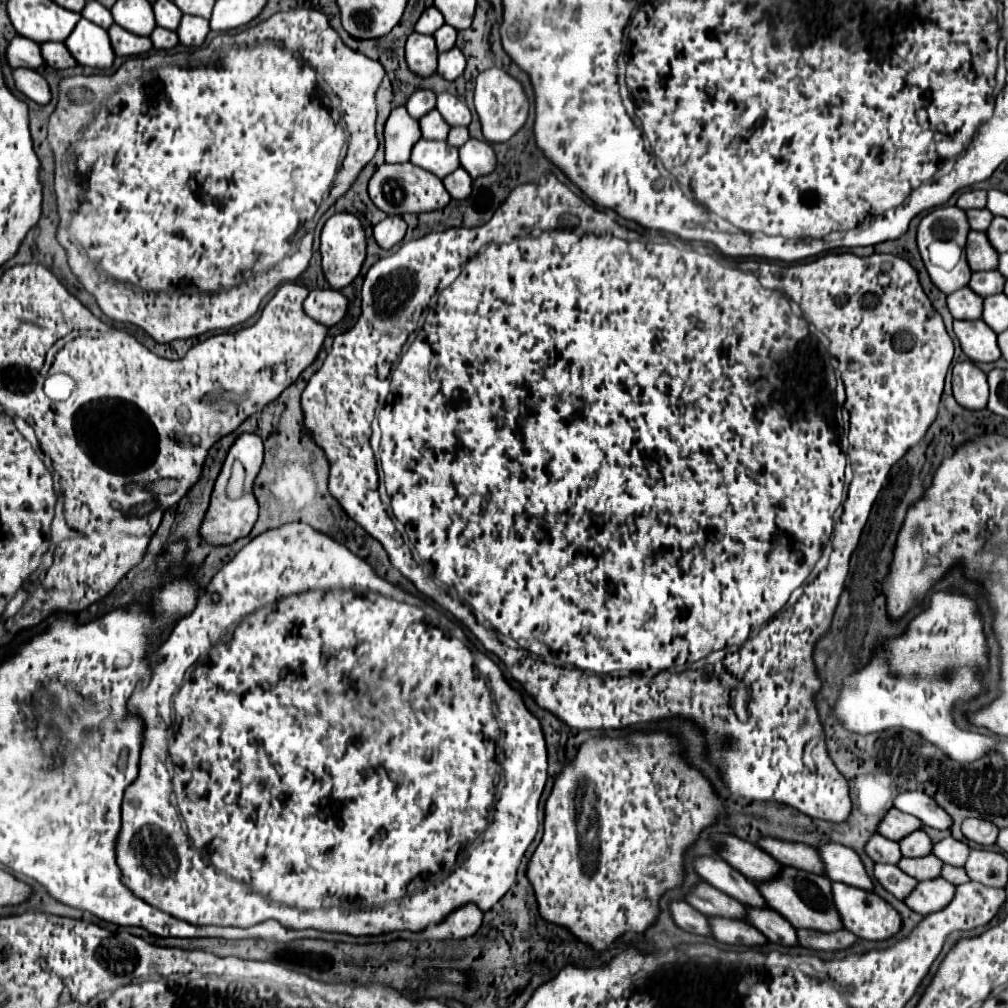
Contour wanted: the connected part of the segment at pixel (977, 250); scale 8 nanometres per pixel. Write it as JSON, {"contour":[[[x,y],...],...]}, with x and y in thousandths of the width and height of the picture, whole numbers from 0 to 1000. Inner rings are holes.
{"contour":[[[963,228],[957,250],[959,250],[959,260],[965,270],[967,268],[989,268],[991,250],[981,242],[981,236],[977,234],[977,230]]]}

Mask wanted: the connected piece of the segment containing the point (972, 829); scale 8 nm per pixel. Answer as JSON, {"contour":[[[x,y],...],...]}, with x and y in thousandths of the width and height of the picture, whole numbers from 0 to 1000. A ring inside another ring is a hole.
{"contour":[[[959,812],[953,819],[955,827],[959,833],[965,833],[969,837],[975,839],[983,839],[989,835],[989,827],[991,821],[987,817],[983,817],[981,813],[973,813],[973,812]]]}

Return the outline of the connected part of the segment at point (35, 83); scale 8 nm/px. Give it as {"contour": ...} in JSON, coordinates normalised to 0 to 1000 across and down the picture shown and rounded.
{"contour":[[[17,67],[13,71],[15,83],[17,87],[31,99],[35,99],[37,103],[47,103],[51,99],[51,89],[47,79],[35,71],[35,69],[27,69],[27,67]]]}

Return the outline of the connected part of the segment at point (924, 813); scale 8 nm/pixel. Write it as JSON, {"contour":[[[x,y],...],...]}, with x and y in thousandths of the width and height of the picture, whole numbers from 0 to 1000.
{"contour":[[[916,786],[892,788],[888,794],[888,802],[892,802],[894,806],[910,810],[912,813],[916,813],[918,819],[924,819],[930,823],[941,823],[945,817],[943,810],[938,804],[934,804],[930,800],[930,796]]]}

